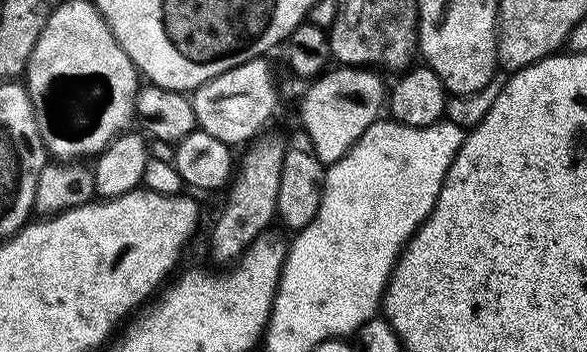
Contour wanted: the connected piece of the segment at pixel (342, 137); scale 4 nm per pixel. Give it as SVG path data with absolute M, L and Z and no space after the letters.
M336 66L324 72L321 76L315 77L305 88L306 92L300 102L300 124L301 129L312 139L313 150L323 166L329 166L336 163L348 152L348 150L359 140L361 134L374 124L375 120L383 111L387 85L384 86L384 79L377 71L366 68L348 68L345 66Z

